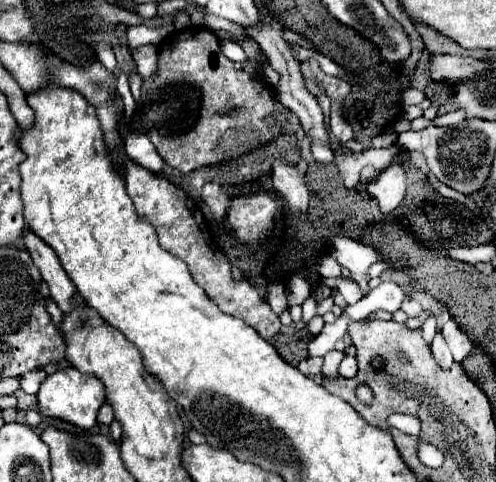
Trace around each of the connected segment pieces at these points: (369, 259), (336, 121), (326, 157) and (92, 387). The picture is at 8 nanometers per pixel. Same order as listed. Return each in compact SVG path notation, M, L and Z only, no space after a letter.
M338 237L332 241L330 255L352 273L354 283L358 283L362 289L362 297L366 297L372 291L368 287L368 267L382 257L378 249L364 241L354 241L350 237Z
M332 103L332 115L330 115L330 125L332 125L332 133L336 137L336 141L340 145L346 145L354 135L352 135L352 127L346 123L344 115L342 115L342 105L340 103Z
M320 143L312 145L312 155L314 155L314 159L320 161L320 163L330 163L332 157L334 157L332 149L330 149L328 145L320 145Z
M64 367L64 369L56 371L54 375L48 375L44 379L44 383L40 385L36 397L38 397L38 411L42 415L54 417L54 419L62 419L62 421L72 423L72 425L76 425L80 429L92 429L96 425L98 409L106 401L104 383L98 377L80 373L74 367Z

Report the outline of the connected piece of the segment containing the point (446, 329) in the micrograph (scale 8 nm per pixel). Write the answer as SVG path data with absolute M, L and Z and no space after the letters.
M450 319L448 323L444 324L442 333L444 333L444 337L446 337L446 343L448 343L448 347L450 347L450 353L452 353L454 361L458 361L458 363L464 361L464 359L478 347L478 343L472 341L472 339L458 327L458 323L456 323L454 319Z

